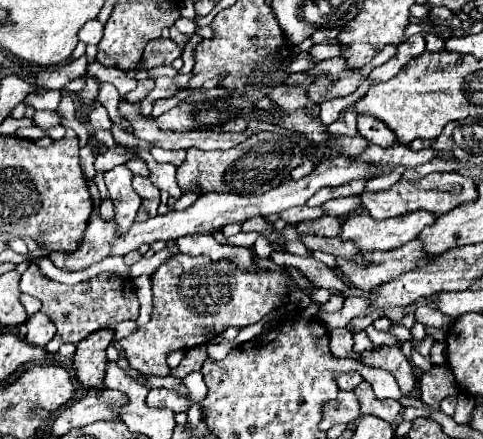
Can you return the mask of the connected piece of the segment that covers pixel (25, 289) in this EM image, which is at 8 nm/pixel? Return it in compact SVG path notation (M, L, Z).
M30 263L22 273L20 291L42 301L42 313L46 313L56 325L62 343L78 343L98 329L114 329L120 321L138 317L138 297L132 279L124 279L114 273L104 273L78 285L62 285L44 277L40 267Z

